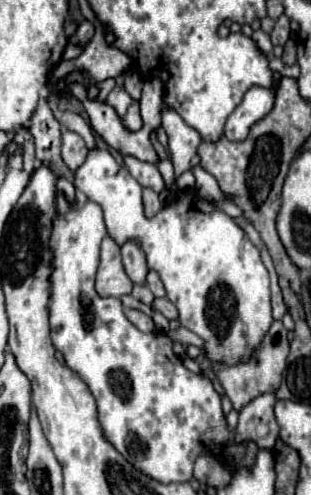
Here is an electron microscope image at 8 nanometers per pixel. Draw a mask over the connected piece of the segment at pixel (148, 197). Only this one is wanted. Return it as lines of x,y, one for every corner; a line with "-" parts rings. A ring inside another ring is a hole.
143,189
143,209
145,209
147,217
153,217
155,213
161,211
159,195
153,189

